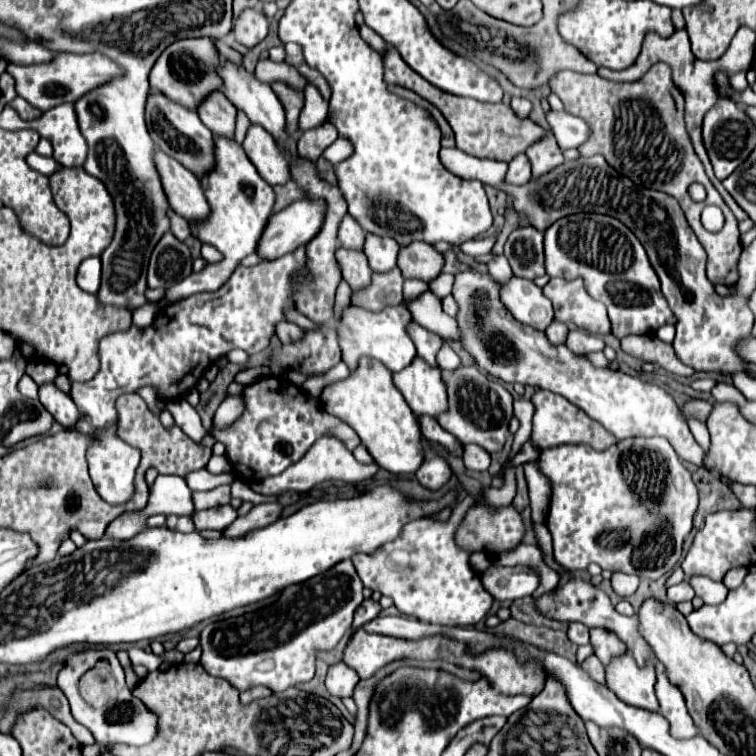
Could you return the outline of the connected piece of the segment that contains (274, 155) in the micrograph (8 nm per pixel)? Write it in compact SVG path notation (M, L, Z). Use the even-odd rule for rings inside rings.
M250 125L242 143L248 159L270 185L284 185L288 181L288 163L280 153L274 137L264 127Z

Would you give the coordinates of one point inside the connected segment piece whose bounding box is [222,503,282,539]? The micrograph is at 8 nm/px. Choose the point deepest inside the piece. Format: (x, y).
(262, 515)

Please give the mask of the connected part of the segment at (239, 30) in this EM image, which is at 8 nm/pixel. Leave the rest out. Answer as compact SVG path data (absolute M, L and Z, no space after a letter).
M246 9L240 13L234 25L234 37L238 43L246 47L254 47L268 35L268 29L270 29L270 23L262 11Z

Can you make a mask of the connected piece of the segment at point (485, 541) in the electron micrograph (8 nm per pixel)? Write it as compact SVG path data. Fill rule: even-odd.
M476 505L468 511L458 527L456 543L468 551L484 551L496 555L514 549L524 535L520 513L510 505L490 511L486 505Z

